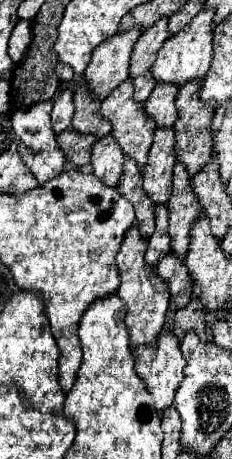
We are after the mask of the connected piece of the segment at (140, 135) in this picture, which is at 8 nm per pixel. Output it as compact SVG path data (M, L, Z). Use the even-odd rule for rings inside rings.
M131 79L123 81L121 85L117 85L113 89L113 93L101 105L101 115L113 123L111 135L121 145L125 157L133 157L137 161L139 169L143 169L145 163L147 163L147 153L149 153L149 147L153 143L153 133L155 133L155 127L157 125L153 123L153 119L149 119L145 115L145 105L143 103L137 103L133 99L133 81Z

